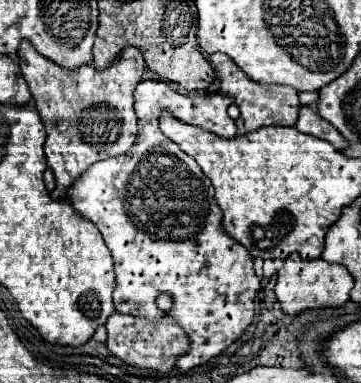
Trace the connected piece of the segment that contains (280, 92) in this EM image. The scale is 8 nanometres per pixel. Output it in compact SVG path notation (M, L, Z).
M224 53L212 55L210 61L212 61L214 69L220 75L220 93L228 93L228 95L232 95L236 99L236 105L240 107L240 117L244 119L244 125L246 125L246 131L248 133L250 131L256 131L260 127L268 127L268 125L282 125L282 127L296 125L298 111L300 111L300 99L298 99L298 91L294 87L254 83Z

